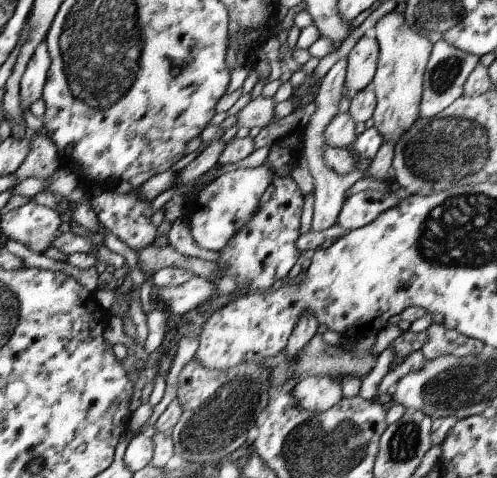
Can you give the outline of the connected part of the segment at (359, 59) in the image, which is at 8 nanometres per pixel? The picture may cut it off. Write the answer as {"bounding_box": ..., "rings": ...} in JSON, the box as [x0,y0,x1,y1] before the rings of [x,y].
{"bounding_box":[345,34,379,92],"rings":[[[373,34],[361,36],[345,58],[347,60],[345,88],[361,92],[365,86],[369,86],[377,70],[377,58],[379,58],[379,46]]]}

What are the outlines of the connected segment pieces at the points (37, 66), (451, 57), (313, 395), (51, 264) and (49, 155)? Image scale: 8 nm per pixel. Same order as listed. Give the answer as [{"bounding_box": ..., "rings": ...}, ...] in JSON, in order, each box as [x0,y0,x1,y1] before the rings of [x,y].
[{"bounding_box":[19,40,51,112],"rings":[[[45,40],[35,48],[35,54],[31,56],[21,82],[19,82],[19,102],[21,102],[21,110],[25,112],[35,100],[39,100],[43,96],[43,86],[47,80],[47,72],[51,66],[51,58],[47,52],[47,44]]]},{"bounding_box":[419,42,479,118],"rings":[[[433,42],[431,54],[425,66],[425,74],[423,74],[423,94],[421,94],[421,104],[419,104],[419,118],[433,118],[445,108],[449,108],[451,102],[461,98],[465,80],[477,66],[479,66],[479,58],[475,54],[457,50],[455,46],[449,46],[447,42]]]},{"bounding_box":[291,376,341,412],"rings":[[[313,376],[297,382],[291,390],[295,406],[309,412],[327,412],[341,396],[341,384],[329,376]]]},{"bounding_box":[5,240,99,292],"rings":[[[5,240],[5,250],[9,254],[21,258],[25,268],[39,268],[39,270],[49,270],[49,272],[63,272],[63,274],[71,276],[75,282],[79,282],[87,292],[95,292],[97,290],[97,278],[99,278],[99,274],[97,274],[95,266],[81,270],[81,268],[71,266],[69,262],[55,262],[51,258],[45,258],[39,252],[29,250],[27,246],[23,246],[23,244],[15,242],[15,240]]]},{"bounding_box":[15,132,61,182],"rings":[[[29,132],[29,136],[31,136],[29,138],[31,150],[29,150],[27,158],[23,160],[23,164],[17,168],[15,178],[21,182],[29,176],[35,176],[35,178],[43,178],[47,182],[51,178],[51,174],[61,168],[59,150],[53,144],[53,140],[47,136],[37,136],[31,132]]]}]

